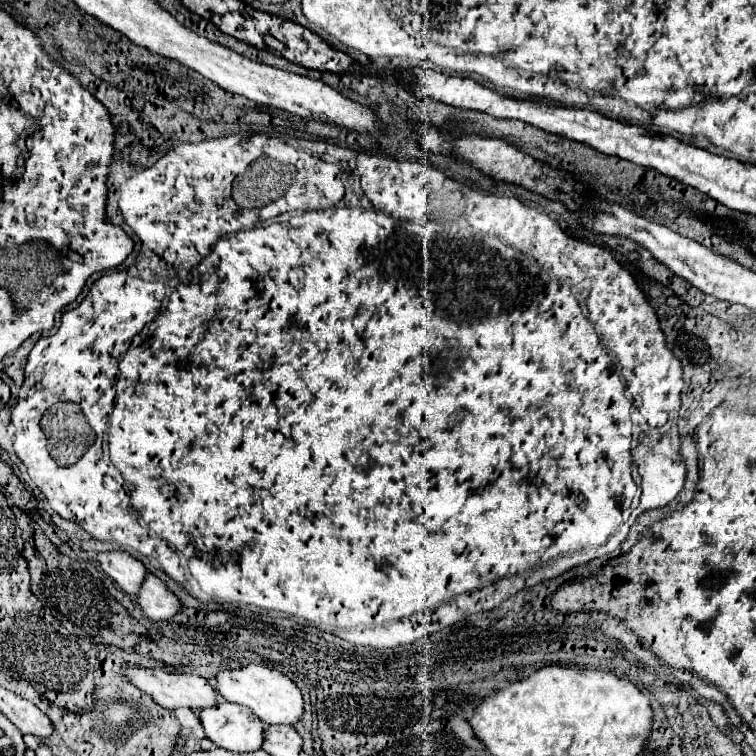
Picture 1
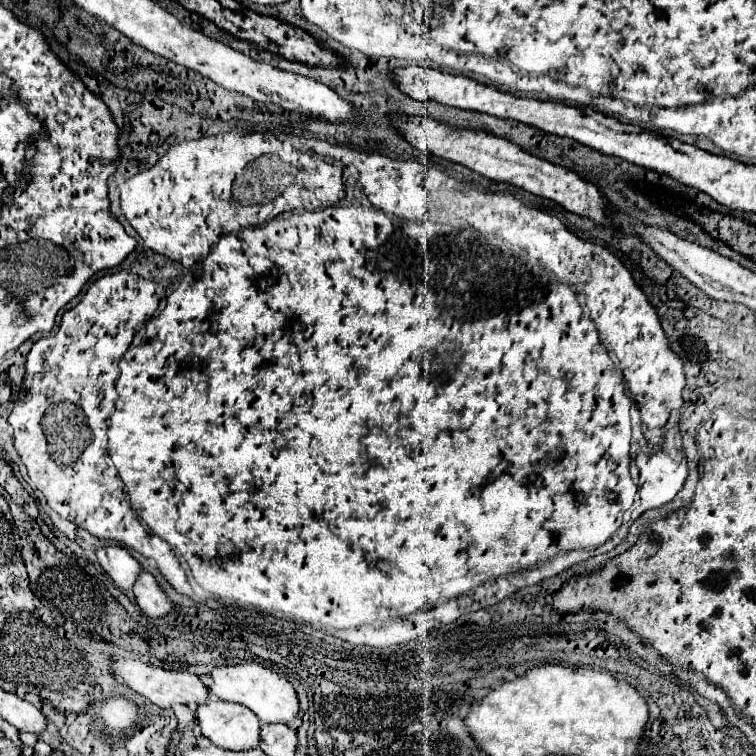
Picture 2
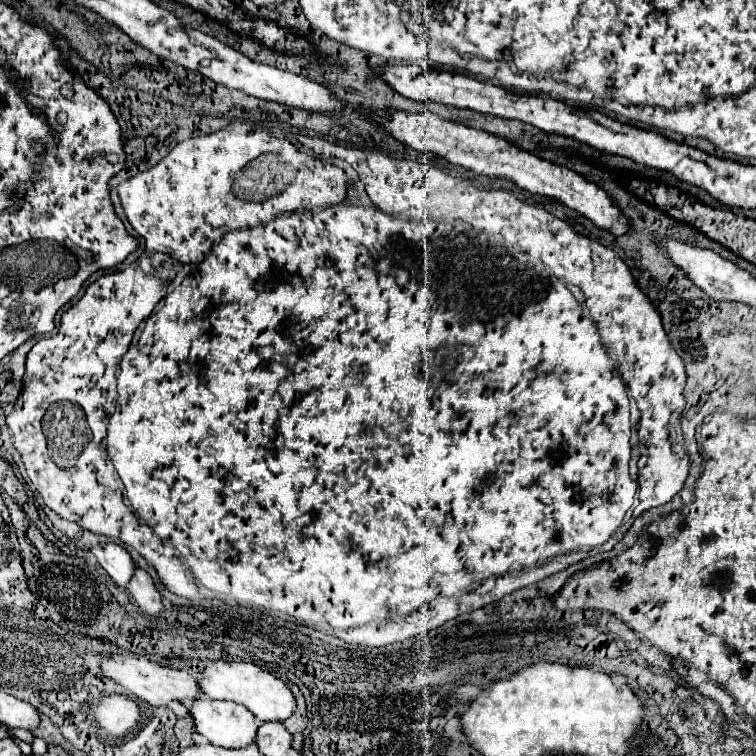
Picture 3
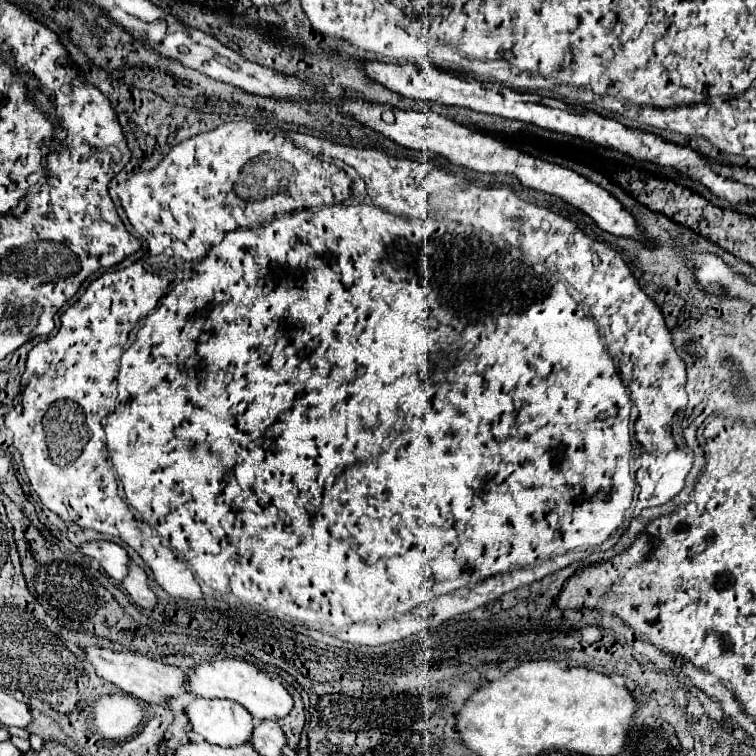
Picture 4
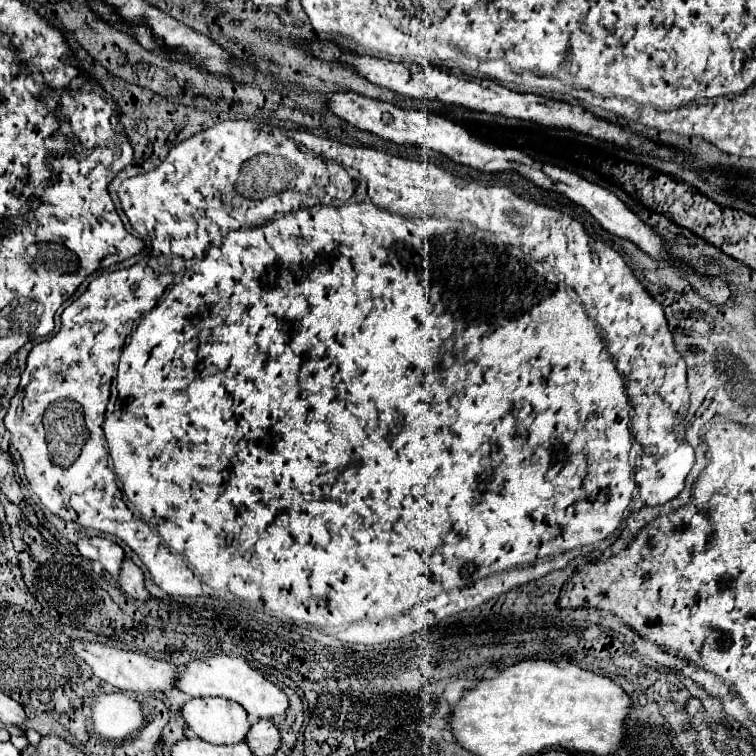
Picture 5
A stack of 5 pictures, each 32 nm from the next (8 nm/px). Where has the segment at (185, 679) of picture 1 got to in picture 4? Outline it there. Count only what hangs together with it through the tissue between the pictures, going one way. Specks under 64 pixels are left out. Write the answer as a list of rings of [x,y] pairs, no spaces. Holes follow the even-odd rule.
[[[88,646],[88,648],[84,648],[84,652],[92,660],[92,664],[96,666],[98,676],[102,676],[104,680],[116,684],[124,692],[128,692],[128,694],[132,694],[132,696],[136,696],[136,698],[140,698],[144,702],[166,704],[174,696],[190,694],[188,688],[184,688],[184,672],[180,668],[176,668],[176,666],[150,660],[150,658],[142,656],[142,654],[114,652],[114,650],[96,648],[96,646]]]

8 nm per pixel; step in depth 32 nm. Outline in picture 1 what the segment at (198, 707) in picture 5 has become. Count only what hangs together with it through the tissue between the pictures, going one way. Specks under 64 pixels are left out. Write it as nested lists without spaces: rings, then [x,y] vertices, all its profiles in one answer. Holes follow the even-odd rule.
[[[224,702],[200,714],[206,736],[224,750],[256,752],[264,744],[264,724],[240,704]]]

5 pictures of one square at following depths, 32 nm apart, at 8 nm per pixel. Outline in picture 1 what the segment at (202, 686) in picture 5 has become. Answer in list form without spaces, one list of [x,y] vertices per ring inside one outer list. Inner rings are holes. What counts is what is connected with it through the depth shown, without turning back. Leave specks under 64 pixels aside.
[[[248,664],[240,670],[224,670],[214,680],[214,688],[224,700],[250,708],[266,726],[274,726],[274,724],[292,726],[304,716],[302,690],[278,670],[270,670],[262,664]]]

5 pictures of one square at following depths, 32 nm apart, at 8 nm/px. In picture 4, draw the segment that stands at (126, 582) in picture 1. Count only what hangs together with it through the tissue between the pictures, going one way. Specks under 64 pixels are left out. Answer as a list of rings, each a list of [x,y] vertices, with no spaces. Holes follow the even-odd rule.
[[[102,540],[102,542],[90,542],[82,546],[82,552],[96,558],[100,566],[116,580],[116,584],[122,584],[124,578],[128,576],[130,568],[130,556],[126,550],[114,542]]]

